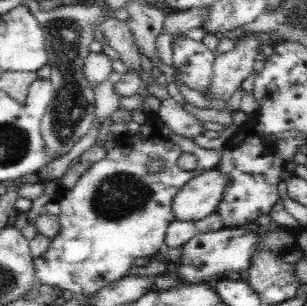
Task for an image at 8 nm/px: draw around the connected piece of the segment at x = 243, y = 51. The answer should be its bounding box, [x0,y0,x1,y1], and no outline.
[207,37,261,104]

